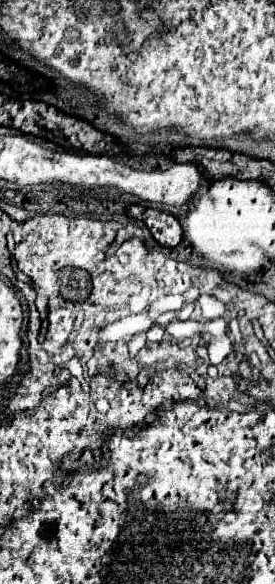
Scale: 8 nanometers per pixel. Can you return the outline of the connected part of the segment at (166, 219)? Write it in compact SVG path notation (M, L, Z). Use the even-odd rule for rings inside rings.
M156 210L156 226L148 226L152 236L156 238L156 242L174 248L178 246L178 242L182 240L182 228L180 222L176 220L176 216L168 214L168 212L158 212Z

